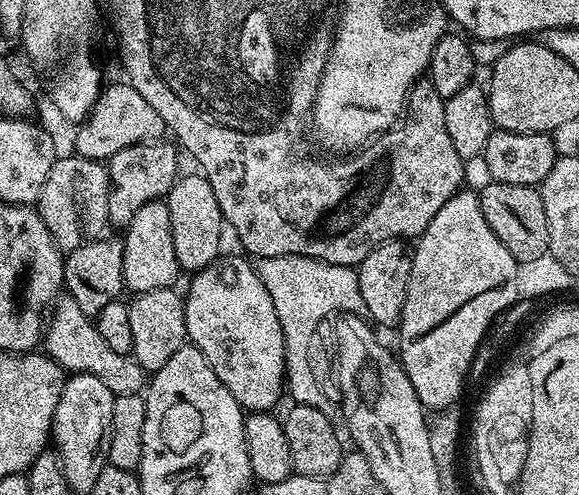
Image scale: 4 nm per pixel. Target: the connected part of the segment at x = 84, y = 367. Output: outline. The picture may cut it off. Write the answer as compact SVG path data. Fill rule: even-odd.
M63 296L54 303L45 326L45 350L54 362L59 363L64 371L71 374L92 374L117 394L137 394L144 389L145 372L135 362L131 354L113 352L109 344L97 332L94 321L87 317L81 308L77 308L77 300Z

